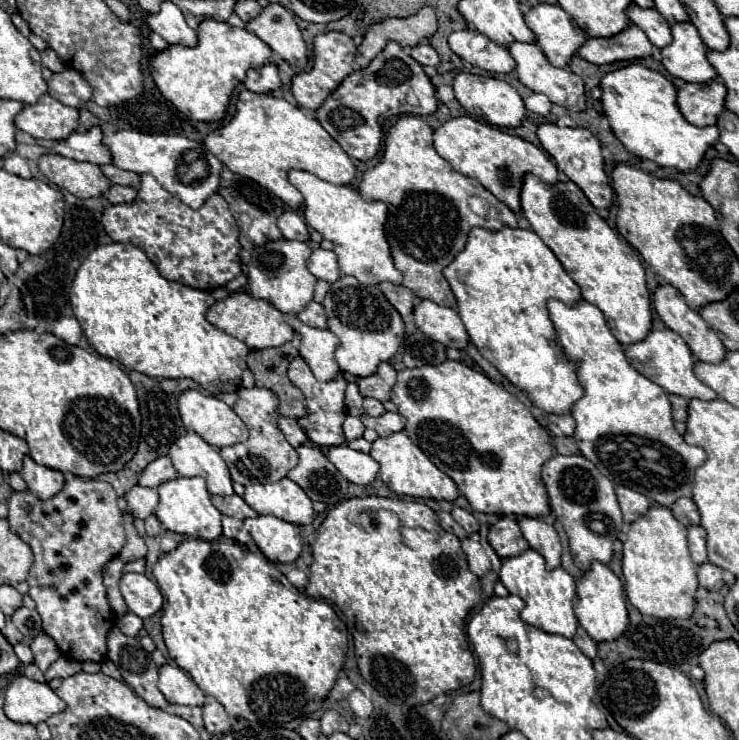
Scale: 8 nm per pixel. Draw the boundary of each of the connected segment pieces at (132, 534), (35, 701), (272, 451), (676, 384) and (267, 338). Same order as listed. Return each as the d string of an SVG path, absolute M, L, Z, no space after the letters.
M124 514L124 528L126 528L126 544L120 550L120 558L124 562L134 562L138 558L146 556L146 544L144 540L138 536L134 524L132 524L132 516Z
M18 676L4 692L4 712L14 722L38 724L64 708L66 702L60 700L48 684L40 684L26 676Z
M240 388L238 390L238 402L234 404L234 412L242 418L242 422L248 426L248 440L236 446L226 446L220 450L220 456L226 460L226 464L230 466L230 448L232 454L248 468L248 472L258 478L260 482L276 482L280 478L284 478L296 464L298 464L298 452L294 446L290 446L290 442L282 436L282 432L278 430L278 418L280 414L276 412L276 404L278 398L274 396L272 390L266 388Z
M664 328L664 330L650 330L650 334L636 342L636 344L630 344L624 348L624 354L628 358L628 362L642 374L646 376L648 380L656 382L658 386L662 386L666 392L670 394L678 394L678 396L684 396L688 400L692 398L700 398L700 400L714 400L716 398L716 392L712 388L708 388L706 384L702 384L694 372L692 372L692 366L694 366L694 356L690 352L690 348L686 346L686 342L676 334L672 332L670 328Z
M234 292L228 298L216 302L208 314L206 320L210 324L214 324L216 328L220 328L222 332L242 340L248 348L258 350L258 348L272 348L272 346L282 346L284 342L288 342L294 336L294 330L286 324L284 314L280 310L276 310L270 302L266 300L258 300L254 296L250 296L248 292Z

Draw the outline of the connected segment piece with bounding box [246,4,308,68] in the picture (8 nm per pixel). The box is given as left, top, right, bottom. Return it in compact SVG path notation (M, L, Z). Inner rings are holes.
M282 4L266 6L258 18L246 24L246 30L264 40L286 62L298 68L306 66L308 50L304 38L294 22L292 12L286 10Z

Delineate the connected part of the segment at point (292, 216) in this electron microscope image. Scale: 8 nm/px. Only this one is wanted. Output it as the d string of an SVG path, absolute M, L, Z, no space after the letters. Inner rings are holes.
M286 210L280 218L278 218L278 228L282 232L284 238L288 240L302 240L302 242L308 242L308 228L302 220L302 216L294 210Z

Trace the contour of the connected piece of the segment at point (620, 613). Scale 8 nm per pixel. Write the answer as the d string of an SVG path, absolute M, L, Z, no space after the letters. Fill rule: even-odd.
M592 562L586 572L576 580L578 588L578 600L574 600L574 614L578 618L578 624L590 634L594 642L602 640L616 640L622 636L622 632L628 626L628 610L626 610L626 598L624 588L618 576L602 562Z

